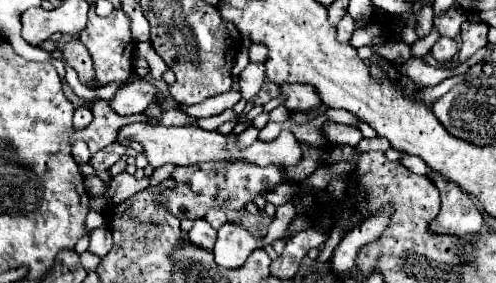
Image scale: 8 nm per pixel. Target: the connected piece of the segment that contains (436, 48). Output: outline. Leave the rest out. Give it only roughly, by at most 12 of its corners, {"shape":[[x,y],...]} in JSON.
{"shape":[[439,37],[431,55],[441,63],[453,59],[457,41]]}

